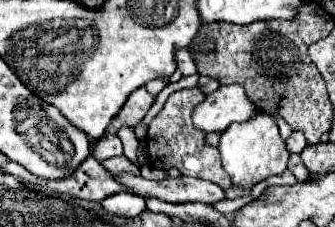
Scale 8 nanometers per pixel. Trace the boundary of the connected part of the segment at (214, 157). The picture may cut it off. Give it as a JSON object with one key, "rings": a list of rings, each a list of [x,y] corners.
{"rings":[[[198,87],[176,91],[166,99],[158,117],[154,117],[148,125],[148,159],[150,159],[150,163],[162,161],[164,171],[168,171],[170,167],[176,167],[176,169],[180,169],[182,175],[208,179],[208,181],[214,181],[216,185],[220,185],[222,189],[230,189],[232,181],[220,165],[218,149],[204,145],[204,133],[192,125],[192,111],[202,101],[204,101],[204,93]]]}

